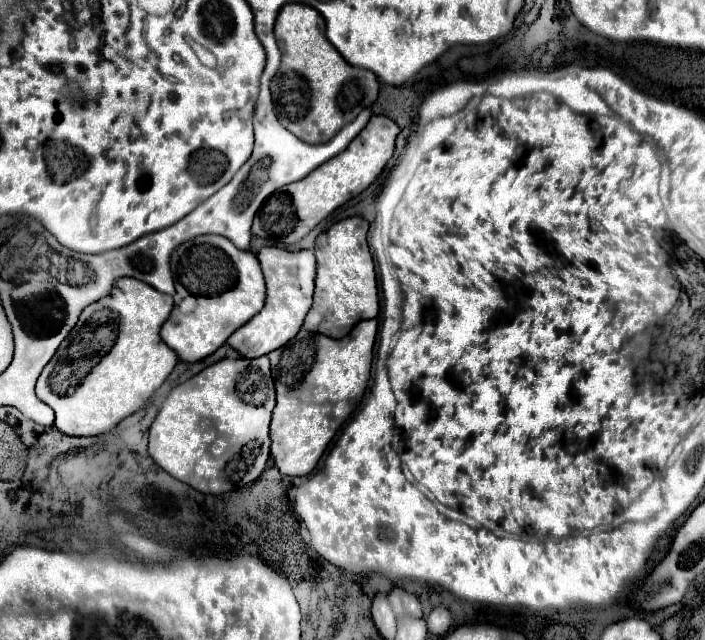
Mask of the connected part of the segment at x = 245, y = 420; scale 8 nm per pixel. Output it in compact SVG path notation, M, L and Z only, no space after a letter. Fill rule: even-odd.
M221 360L205 368L185 384L177 386L163 402L149 428L149 454L171 476L183 482L217 476L225 464L241 452L249 440L267 440L271 412L275 408L275 390L269 406L245 404L235 390L237 374L247 360ZM215 428L215 430L205 430Z

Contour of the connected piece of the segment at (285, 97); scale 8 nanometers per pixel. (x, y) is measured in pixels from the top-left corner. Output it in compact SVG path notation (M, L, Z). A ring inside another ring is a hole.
M287 4L275 22L275 38L283 52L271 94L281 124L303 142L329 142L379 94L379 80L371 70L347 64L325 36L323 16L307 4Z

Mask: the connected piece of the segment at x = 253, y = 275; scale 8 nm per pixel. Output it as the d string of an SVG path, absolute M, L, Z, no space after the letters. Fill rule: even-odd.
M199 236L195 240L189 240L185 244L211 244L215 248L221 248L233 262L235 272L237 272L237 284L235 288L225 292L225 286L219 294L193 294L197 296L197 306L191 314L181 314L181 312L171 312L169 320L161 328L161 338L163 342L183 360L183 362L197 362L203 360L205 356L213 354L219 346L225 344L225 340L241 328L245 322L249 322L259 310L263 308L265 302L265 282L263 282L263 272L259 266L259 260L253 252L241 252L235 248L233 242L229 242L223 236Z

